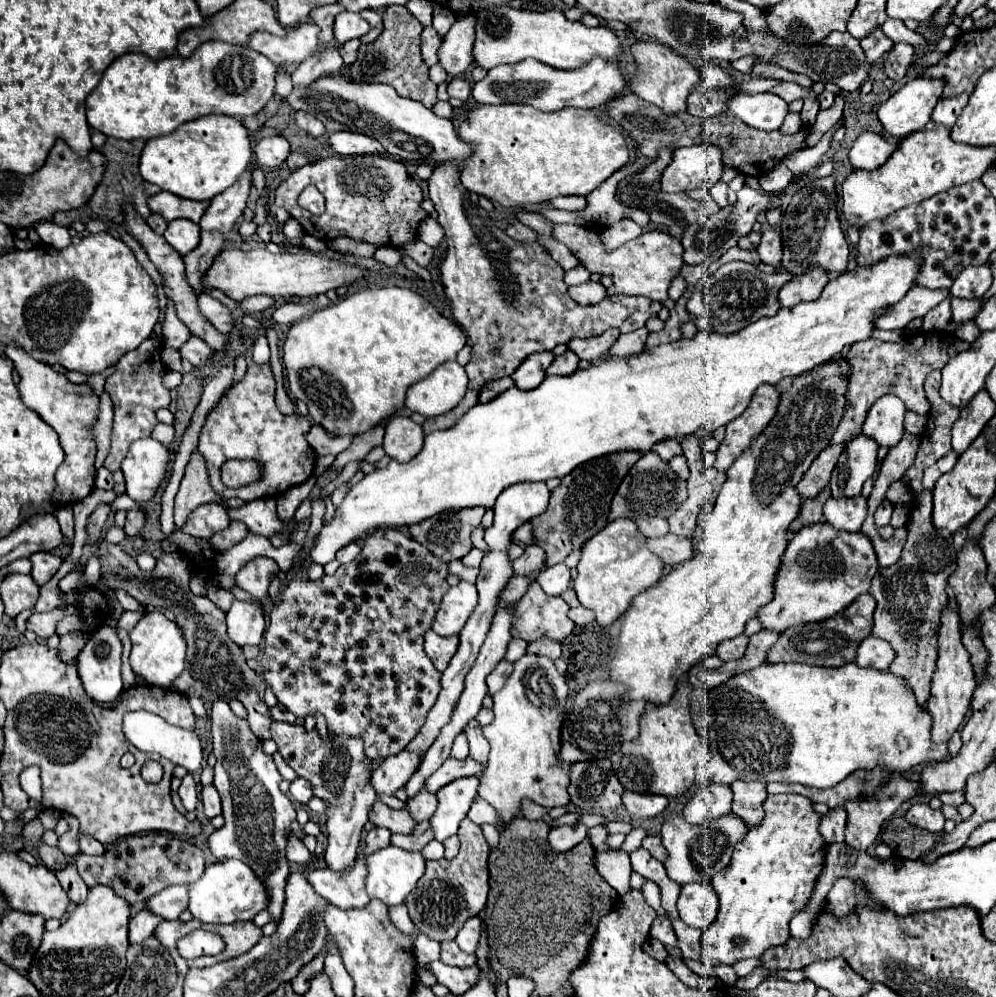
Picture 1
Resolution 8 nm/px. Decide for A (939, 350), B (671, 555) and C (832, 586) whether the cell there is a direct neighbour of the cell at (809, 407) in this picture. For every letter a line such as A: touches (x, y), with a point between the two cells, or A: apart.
A: touches (843, 411)
B: touches (682, 562)
C: touches (774, 578)

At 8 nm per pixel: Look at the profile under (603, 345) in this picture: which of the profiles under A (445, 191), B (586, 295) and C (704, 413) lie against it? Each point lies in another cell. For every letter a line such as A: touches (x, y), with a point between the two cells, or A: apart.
A: touches (595, 335)
B: apart
C: touches (600, 358)

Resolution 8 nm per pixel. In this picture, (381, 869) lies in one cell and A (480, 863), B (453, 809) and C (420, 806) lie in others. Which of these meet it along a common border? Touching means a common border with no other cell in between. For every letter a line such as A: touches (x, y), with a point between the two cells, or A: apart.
A: touches (416, 882)
B: apart
C: apart

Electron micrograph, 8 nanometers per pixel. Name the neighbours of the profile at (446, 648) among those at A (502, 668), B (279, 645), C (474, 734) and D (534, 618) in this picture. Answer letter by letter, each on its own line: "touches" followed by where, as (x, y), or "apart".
A: apart
B: touches (427, 655)
C: apart
D: apart

